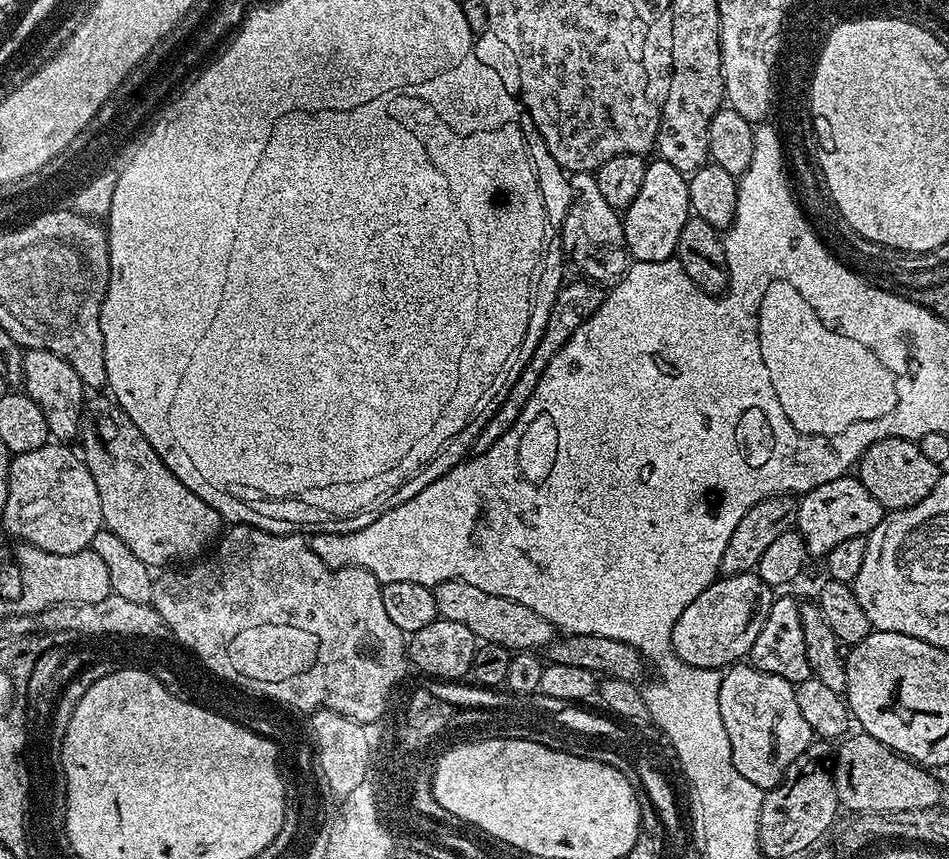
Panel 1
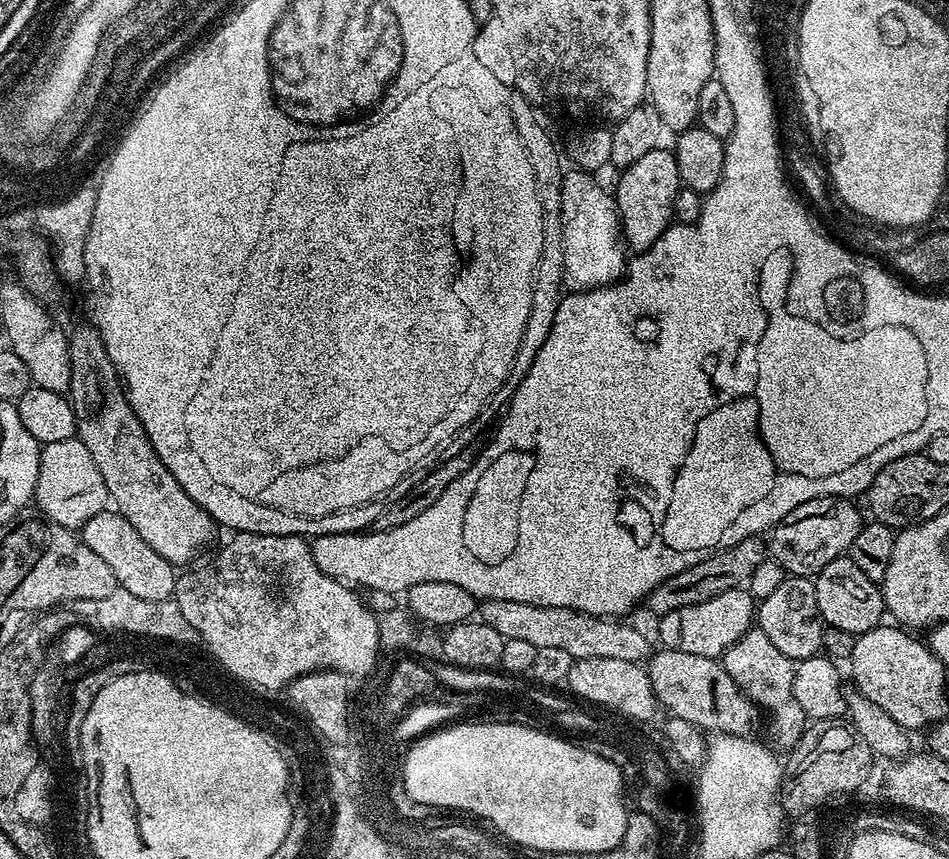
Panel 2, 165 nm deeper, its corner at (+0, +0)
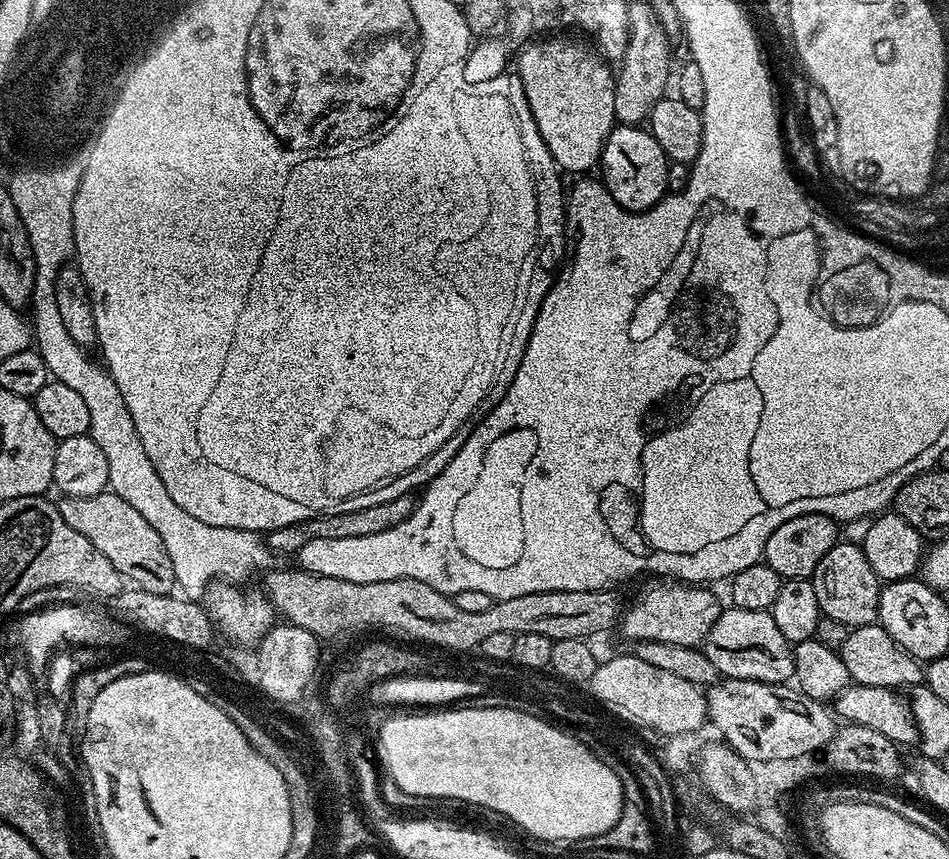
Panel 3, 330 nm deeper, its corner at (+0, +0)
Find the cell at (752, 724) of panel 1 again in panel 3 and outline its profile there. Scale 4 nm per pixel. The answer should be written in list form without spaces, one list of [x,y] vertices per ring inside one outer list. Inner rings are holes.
[[[731,606],[720,613],[718,622],[704,639],[702,651],[714,662],[717,673],[730,680],[757,680],[767,684],[782,684],[793,679],[793,645],[778,630],[771,611],[742,610]]]

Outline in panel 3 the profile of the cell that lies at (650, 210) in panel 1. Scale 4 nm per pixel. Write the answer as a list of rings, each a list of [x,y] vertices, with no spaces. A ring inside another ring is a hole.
[[[620,124],[612,129],[606,138],[598,165],[604,188],[614,198],[618,206],[631,212],[644,212],[653,208],[668,192],[668,155],[658,146],[647,127],[635,124]],[[604,175],[604,176],[603,176]]]

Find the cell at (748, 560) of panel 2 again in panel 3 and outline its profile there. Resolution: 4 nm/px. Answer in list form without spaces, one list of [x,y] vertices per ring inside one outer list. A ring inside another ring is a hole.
[[[282,566],[276,572],[265,572],[263,573],[262,580],[264,580],[264,585],[262,585],[262,591],[265,596],[268,597],[269,604],[272,605],[273,609],[277,613],[280,612],[285,616],[284,620],[287,621],[289,625],[301,628],[302,630],[308,630],[310,634],[316,636],[317,638],[322,638],[323,636],[329,636],[333,633],[349,632],[351,629],[363,630],[364,627],[381,627],[389,628],[390,630],[396,632],[404,632],[405,636],[415,636],[425,640],[436,641],[440,644],[451,645],[453,648],[467,648],[468,645],[475,644],[476,641],[490,638],[490,634],[510,634],[511,636],[517,636],[518,634],[546,634],[546,638],[550,638],[553,642],[558,640],[565,640],[566,638],[578,638],[579,640],[588,640],[596,636],[599,632],[608,632],[611,628],[615,629],[617,627],[618,621],[622,616],[622,603],[615,596],[615,591],[605,590],[599,592],[598,590],[550,590],[549,592],[543,592],[542,594],[521,594],[518,598],[506,598],[505,600],[497,600],[490,606],[490,610],[478,610],[475,614],[469,614],[466,610],[458,610],[455,599],[451,596],[445,596],[443,592],[434,590],[434,586],[426,586],[426,582],[418,582],[414,579],[408,578],[394,578],[393,580],[373,580],[364,588],[364,585],[358,583],[355,580],[343,580],[342,578],[326,578],[325,576],[315,576],[313,572],[305,572],[303,568],[299,566],[293,566],[293,568],[288,568],[288,566]]]

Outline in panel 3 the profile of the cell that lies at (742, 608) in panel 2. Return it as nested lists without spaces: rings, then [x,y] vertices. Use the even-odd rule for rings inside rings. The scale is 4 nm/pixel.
[[[652,582],[648,589],[633,602],[625,607],[622,619],[619,621],[619,631],[624,631],[624,636],[631,642],[670,642],[674,646],[690,646],[695,648],[703,645],[704,639],[710,634],[714,622],[718,622],[722,611],[722,603],[711,592],[708,586],[689,586],[684,582]]]

